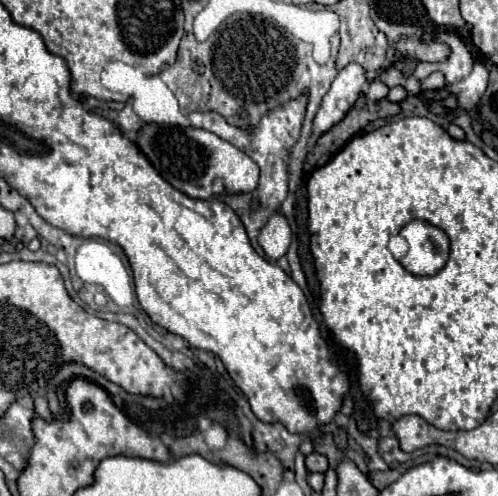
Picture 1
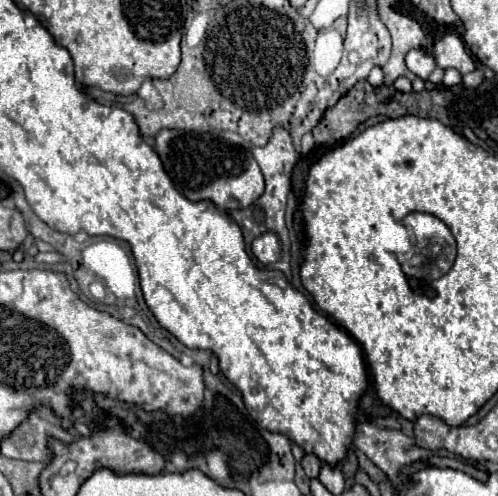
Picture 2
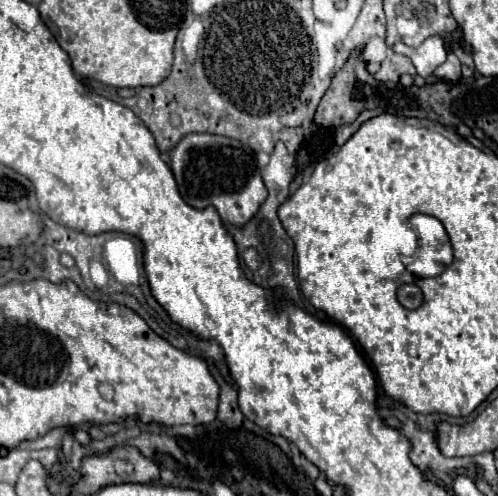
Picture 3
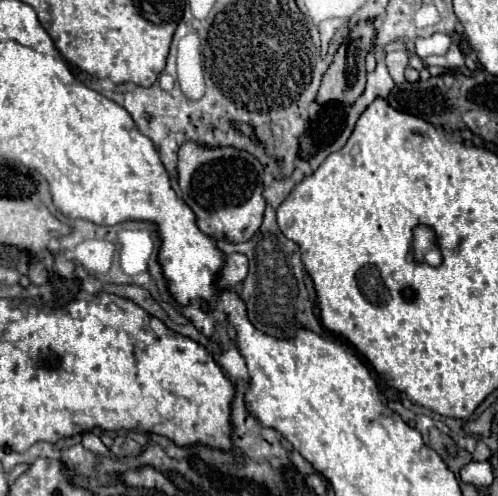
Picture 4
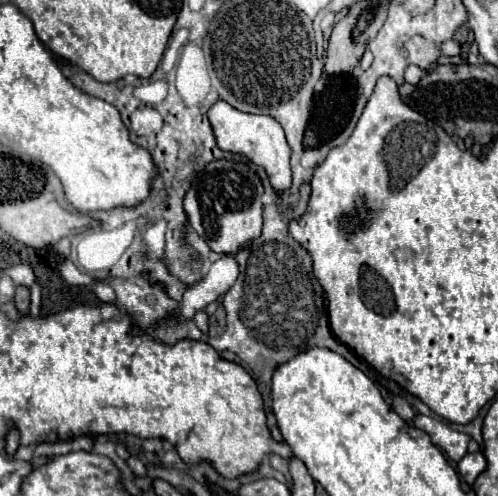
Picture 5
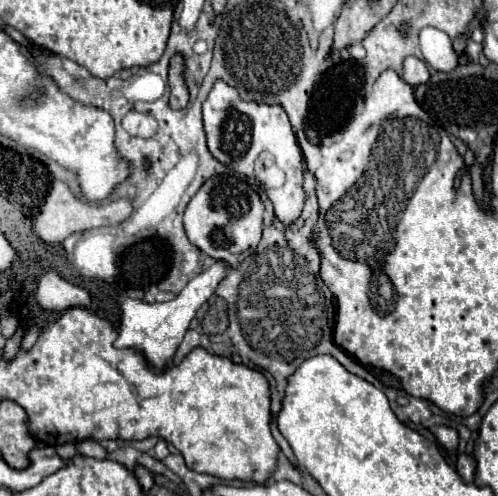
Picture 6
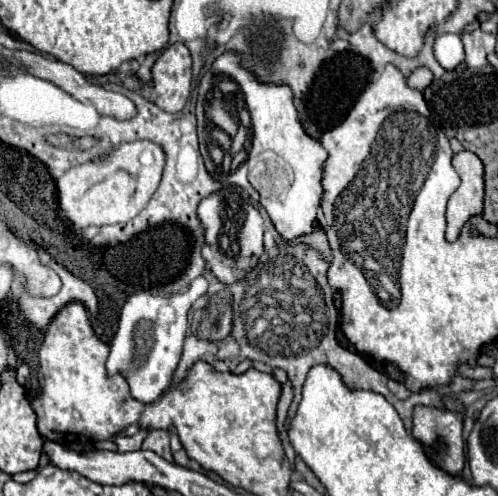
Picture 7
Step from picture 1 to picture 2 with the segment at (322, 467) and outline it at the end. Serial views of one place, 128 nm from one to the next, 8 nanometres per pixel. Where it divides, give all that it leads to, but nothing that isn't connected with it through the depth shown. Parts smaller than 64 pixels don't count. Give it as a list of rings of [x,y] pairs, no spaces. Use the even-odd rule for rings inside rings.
[[[306,454],[306,456],[302,458],[302,468],[304,468],[304,472],[306,472],[308,478],[318,478],[320,466],[322,466],[320,460],[318,460],[316,456],[312,456],[312,454]]]

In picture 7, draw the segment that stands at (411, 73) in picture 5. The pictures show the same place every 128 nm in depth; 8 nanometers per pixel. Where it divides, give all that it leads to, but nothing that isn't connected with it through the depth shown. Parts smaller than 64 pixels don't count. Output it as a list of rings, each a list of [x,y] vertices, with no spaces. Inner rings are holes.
[[[418,68],[408,76],[408,86],[414,90],[424,90],[432,82],[432,72],[428,68]]]

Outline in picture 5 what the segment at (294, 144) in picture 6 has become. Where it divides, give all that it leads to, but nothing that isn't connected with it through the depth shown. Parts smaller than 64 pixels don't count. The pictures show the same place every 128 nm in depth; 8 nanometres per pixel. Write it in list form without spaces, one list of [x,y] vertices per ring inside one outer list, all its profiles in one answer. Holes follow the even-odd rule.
[[[218,100],[208,110],[208,120],[212,124],[216,142],[224,152],[230,154],[242,154],[256,166],[262,166],[268,174],[268,180],[276,194],[284,194],[292,186],[292,170],[290,170],[290,154],[284,128],[278,120],[272,120],[272,116],[260,116],[260,114],[248,114],[232,108],[226,100]]]

